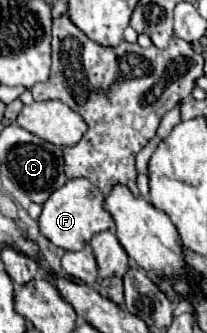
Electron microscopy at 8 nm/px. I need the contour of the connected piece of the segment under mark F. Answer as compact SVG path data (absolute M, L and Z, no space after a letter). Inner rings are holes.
M84 177L70 179L70 181L66 181L64 187L56 189L44 203L38 223L40 223L40 233L64 251L78 251L96 233L114 227L114 219L110 217L110 213L104 207L102 191L94 183L86 181Z

